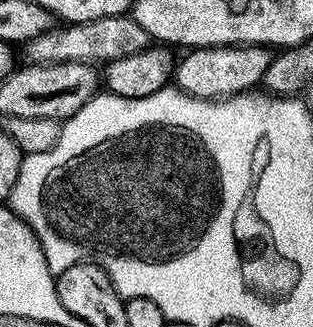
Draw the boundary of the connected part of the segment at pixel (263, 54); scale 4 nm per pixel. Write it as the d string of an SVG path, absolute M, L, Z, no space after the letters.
M215 45L194 48L176 64L175 85L182 93L206 99L224 99L260 86L274 54L263 45Z

